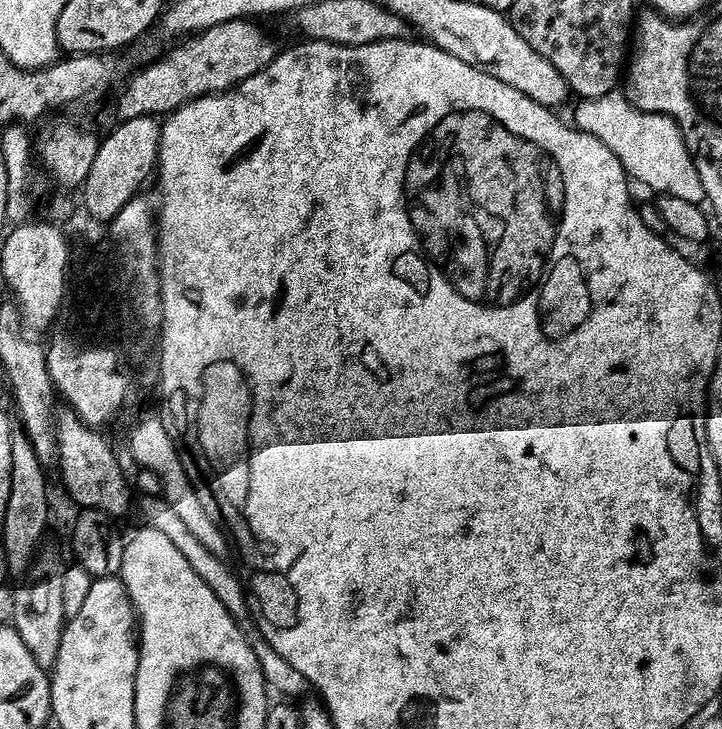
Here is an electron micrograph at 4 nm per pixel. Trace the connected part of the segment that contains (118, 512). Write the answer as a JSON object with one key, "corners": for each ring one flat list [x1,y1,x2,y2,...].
{"corners":[[71,410,57,415,54,420,56,430,56,459,58,473,68,496,81,509,93,508,113,518,121,518,132,504,133,489,130,480,124,477,124,468,116,457,116,452,100,437,101,433,82,423,80,417]]}

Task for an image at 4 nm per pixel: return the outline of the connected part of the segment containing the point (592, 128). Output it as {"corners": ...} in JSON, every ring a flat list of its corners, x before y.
{"corners":[[613,90,602,94,597,100,586,100,583,98,575,101,576,109,570,117,571,123,580,131,598,138,610,151,622,162,624,171,628,173,633,181,641,180,648,188,653,188,653,193,673,196,674,198,686,198,686,202,700,204,705,199,704,187,696,173,696,167,692,156,688,152,686,142,682,138,680,128,668,116,657,112,643,112,629,104,623,91]]}

